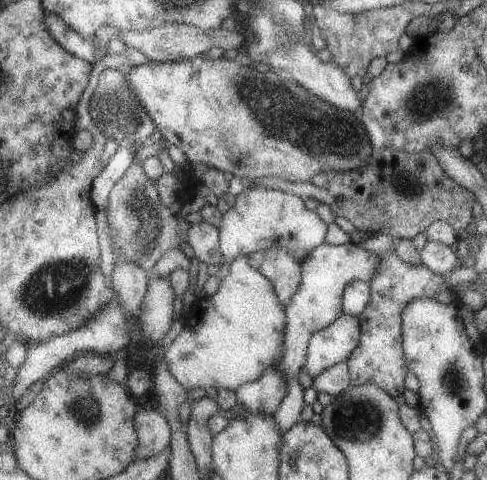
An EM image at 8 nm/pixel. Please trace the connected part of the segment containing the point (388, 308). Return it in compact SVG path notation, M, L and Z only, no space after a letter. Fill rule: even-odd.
M383 251L378 254L378 270L369 282L371 297L366 308L357 316L360 319L361 337L358 346L345 360L347 362L352 385L370 383L385 390L390 396L398 396L405 389L405 378L409 368L402 350L402 309L413 298L438 298L438 292L449 290L458 292L468 288L463 284L449 287L444 284L444 276L433 273L419 262L413 266L403 262L395 251Z

